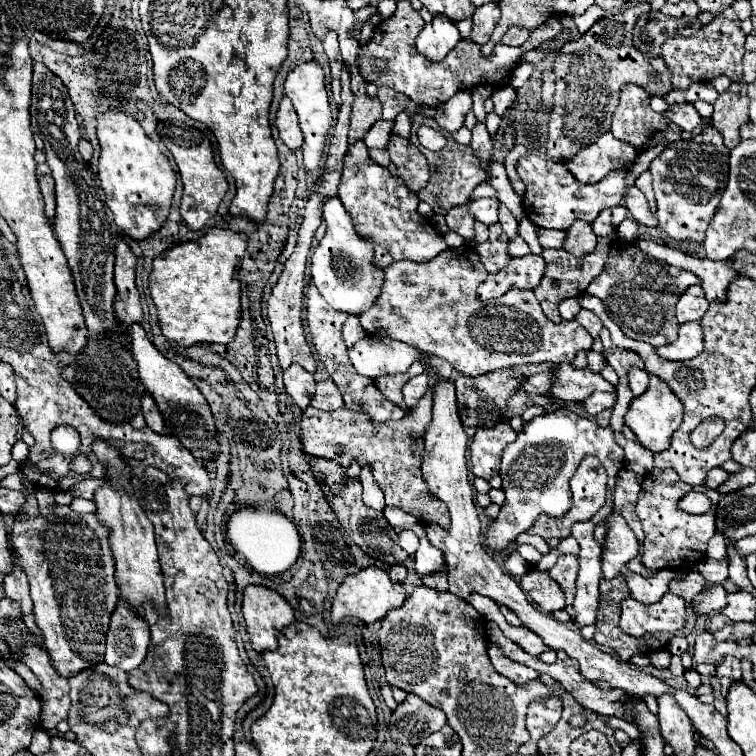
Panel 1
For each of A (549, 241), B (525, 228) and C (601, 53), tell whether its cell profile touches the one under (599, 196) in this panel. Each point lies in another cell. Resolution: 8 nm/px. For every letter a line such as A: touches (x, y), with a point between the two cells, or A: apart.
A: touches (551, 228)
B: touches (531, 220)
C: touches (552, 159)

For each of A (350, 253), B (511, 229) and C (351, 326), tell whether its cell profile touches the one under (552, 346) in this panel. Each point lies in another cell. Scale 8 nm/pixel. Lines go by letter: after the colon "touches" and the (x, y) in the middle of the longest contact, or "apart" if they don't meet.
A: touches (380, 293)
B: apart
C: touches (362, 325)

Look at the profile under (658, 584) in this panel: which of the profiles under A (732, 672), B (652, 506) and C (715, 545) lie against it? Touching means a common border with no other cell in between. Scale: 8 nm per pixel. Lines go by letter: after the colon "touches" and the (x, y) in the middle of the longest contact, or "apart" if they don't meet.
A: apart
B: touches (672, 568)
C: apart

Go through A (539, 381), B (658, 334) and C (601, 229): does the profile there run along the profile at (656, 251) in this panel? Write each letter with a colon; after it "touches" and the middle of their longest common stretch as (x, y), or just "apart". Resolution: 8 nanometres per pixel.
A: apart
B: touches (668, 263)
C: apart

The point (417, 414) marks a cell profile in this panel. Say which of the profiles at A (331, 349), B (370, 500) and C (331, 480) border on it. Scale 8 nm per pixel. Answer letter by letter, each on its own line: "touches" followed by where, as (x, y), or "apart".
A: touches (369, 416)
B: touches (376, 482)
C: touches (328, 459)

